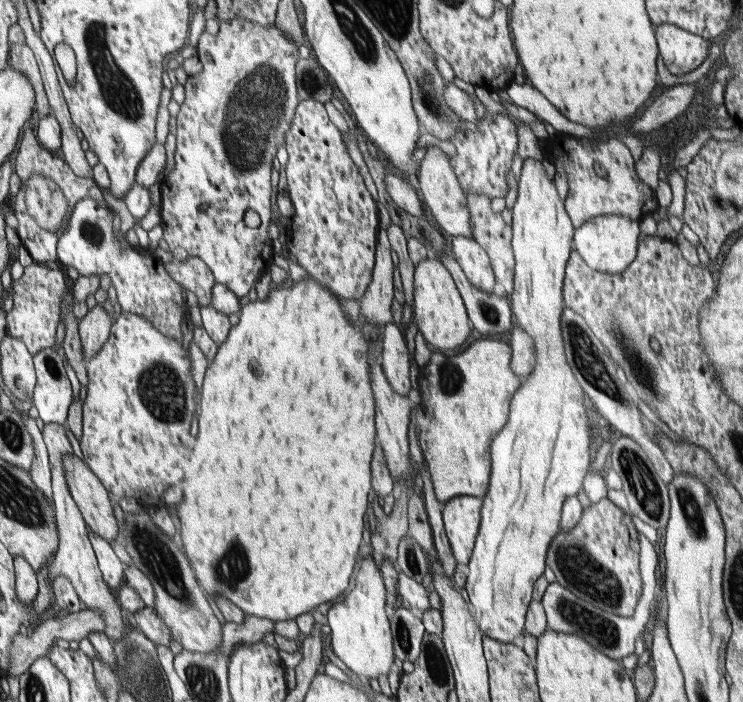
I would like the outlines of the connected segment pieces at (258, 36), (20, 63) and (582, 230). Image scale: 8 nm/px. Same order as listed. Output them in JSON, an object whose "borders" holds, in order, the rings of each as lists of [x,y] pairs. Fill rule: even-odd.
{"borders":[[[[235,16],[219,20],[219,30],[215,36],[203,30],[197,40],[195,54],[201,70],[193,76],[187,76],[187,82],[183,84],[185,100],[179,106],[175,120],[175,166],[163,178],[159,188],[159,224],[173,260],[183,262],[189,260],[189,256],[199,258],[209,268],[215,284],[225,286],[241,298],[249,292],[273,256],[267,236],[271,190],[269,168],[277,146],[283,142],[283,134],[289,132],[297,114],[297,44],[275,24],[261,26],[253,20]],[[247,210],[257,212],[261,220],[257,228],[247,228],[243,224],[243,214]]],[[[11,42],[11,48],[9,48],[9,64],[13,68],[17,68],[19,72],[23,72],[29,82],[33,84],[33,90],[37,92],[37,104],[35,104],[35,112],[39,116],[43,114],[49,114],[51,112],[51,106],[49,106],[49,100],[47,100],[47,94],[45,94],[45,88],[43,88],[43,78],[41,78],[41,72],[39,72],[39,64],[35,60],[35,54],[33,50],[27,48],[25,42]]],[[[601,214],[585,220],[573,234],[573,250],[585,262],[589,270],[601,274],[621,274],[635,258],[637,242],[641,238],[639,220],[627,218],[623,214]]]]}

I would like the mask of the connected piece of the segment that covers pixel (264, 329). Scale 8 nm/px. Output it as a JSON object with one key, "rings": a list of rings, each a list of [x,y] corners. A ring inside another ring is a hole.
{"rings":[[[313,280],[293,282],[287,290],[281,288],[277,292],[269,292],[267,300],[251,300],[241,308],[237,314],[239,322],[229,328],[229,334],[225,342],[217,348],[215,358],[209,362],[207,372],[203,376],[201,388],[197,388],[197,406],[193,412],[193,418],[189,422],[187,432],[181,424],[161,424],[155,422],[155,430],[149,432],[149,448],[163,448],[163,458],[169,468],[179,468],[185,476],[181,482],[175,482],[171,486],[177,486],[183,496],[179,504],[173,504],[179,526],[175,526],[175,540],[179,534],[181,550],[185,556],[189,556],[189,564],[197,568],[197,580],[205,594],[215,598],[225,598],[231,604],[235,604],[239,610],[245,612],[245,616],[259,616],[273,622],[287,622],[295,620],[301,614],[307,614],[315,610],[323,602],[337,600],[349,584],[349,576],[355,566],[357,546],[361,540],[363,530],[363,512],[367,506],[367,494],[373,494],[371,490],[371,454],[375,444],[375,410],[373,410],[373,396],[369,390],[369,364],[367,364],[367,344],[359,334],[357,324],[351,326],[345,322],[343,314],[339,312],[339,304],[335,300],[335,294],[329,292],[329,288],[319,286]]]}

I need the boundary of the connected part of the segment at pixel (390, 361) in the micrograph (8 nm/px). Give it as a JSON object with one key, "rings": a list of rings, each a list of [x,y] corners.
{"rings":[[[385,324],[381,340],[381,368],[391,390],[399,396],[405,396],[411,390],[409,382],[409,356],[403,340],[403,330],[399,326]]]}

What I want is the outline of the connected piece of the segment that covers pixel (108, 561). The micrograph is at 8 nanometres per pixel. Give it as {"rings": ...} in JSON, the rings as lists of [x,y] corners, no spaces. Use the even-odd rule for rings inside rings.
{"rings":[[[89,530],[89,542],[97,556],[97,564],[105,584],[109,584],[109,588],[119,588],[123,584],[123,562],[117,560],[113,550],[109,548],[109,542],[95,536],[91,530]]]}

